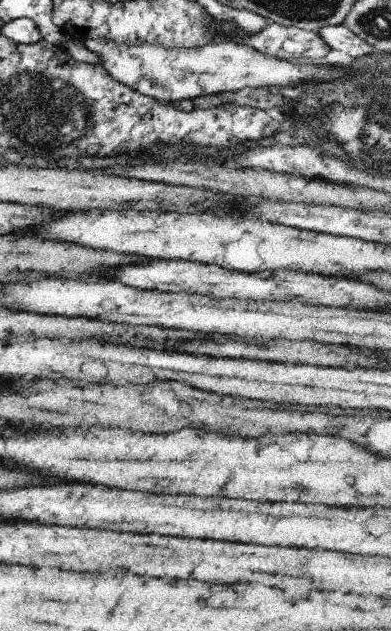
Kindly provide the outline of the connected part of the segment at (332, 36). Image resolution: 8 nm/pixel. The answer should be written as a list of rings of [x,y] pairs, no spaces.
[[[344,24],[322,27],[317,35],[328,45],[328,48],[344,51],[352,58],[374,52],[374,49],[367,42],[359,39]]]

